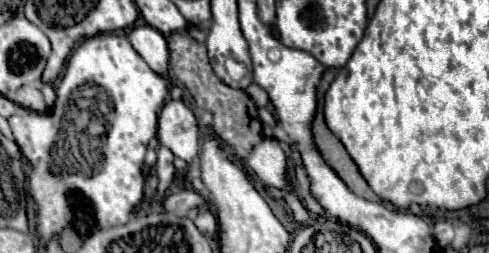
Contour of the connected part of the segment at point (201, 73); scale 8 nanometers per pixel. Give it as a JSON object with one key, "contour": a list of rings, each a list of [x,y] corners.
{"contour":[[[172,33],[168,35],[168,49],[170,49],[170,69],[176,75],[176,79],[186,85],[186,89],[192,93],[194,101],[198,107],[206,109],[214,117],[212,131],[214,135],[230,145],[236,153],[236,157],[246,159],[256,143],[260,143],[262,137],[262,121],[258,117],[258,107],[256,103],[246,95],[242,89],[232,89],[216,77],[216,73],[210,67],[208,55],[206,55],[206,45],[188,37],[186,33]]]}

